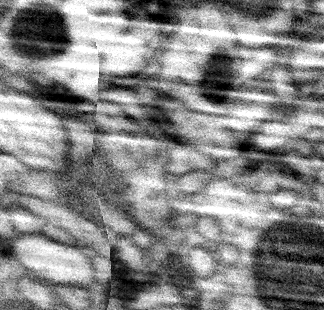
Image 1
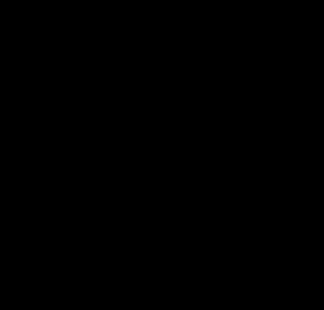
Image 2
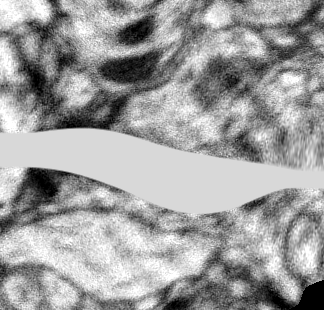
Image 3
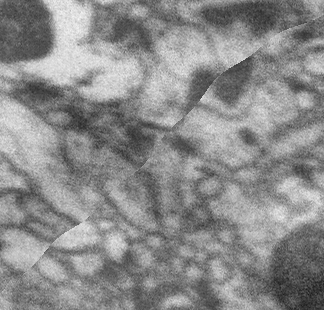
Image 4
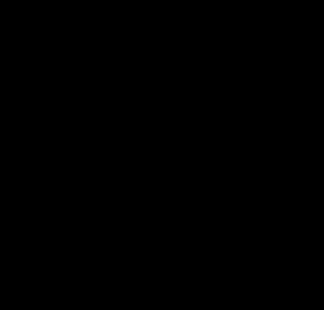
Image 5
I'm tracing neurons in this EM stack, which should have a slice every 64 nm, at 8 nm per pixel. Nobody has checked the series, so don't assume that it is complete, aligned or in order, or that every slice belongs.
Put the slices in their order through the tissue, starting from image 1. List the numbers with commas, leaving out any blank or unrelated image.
1, 4, 3

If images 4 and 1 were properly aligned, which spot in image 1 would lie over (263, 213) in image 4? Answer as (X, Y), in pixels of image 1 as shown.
(248, 209)

